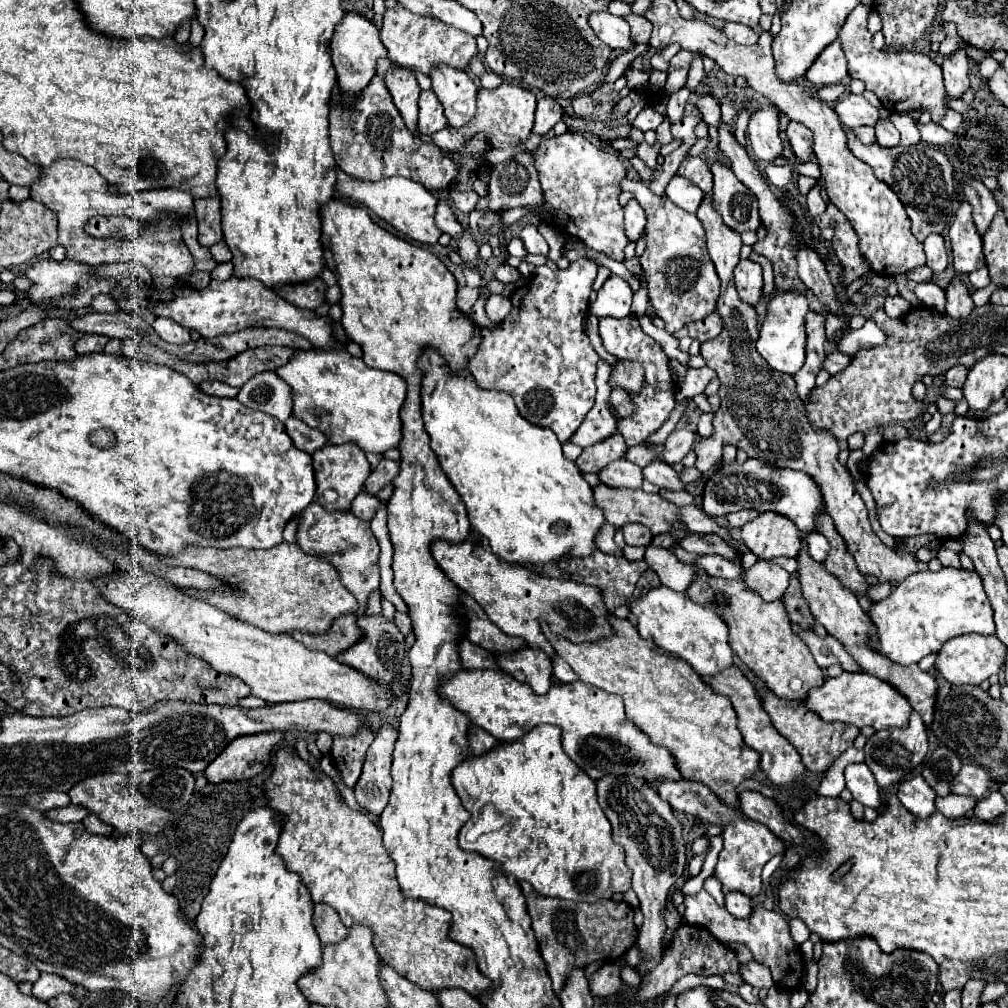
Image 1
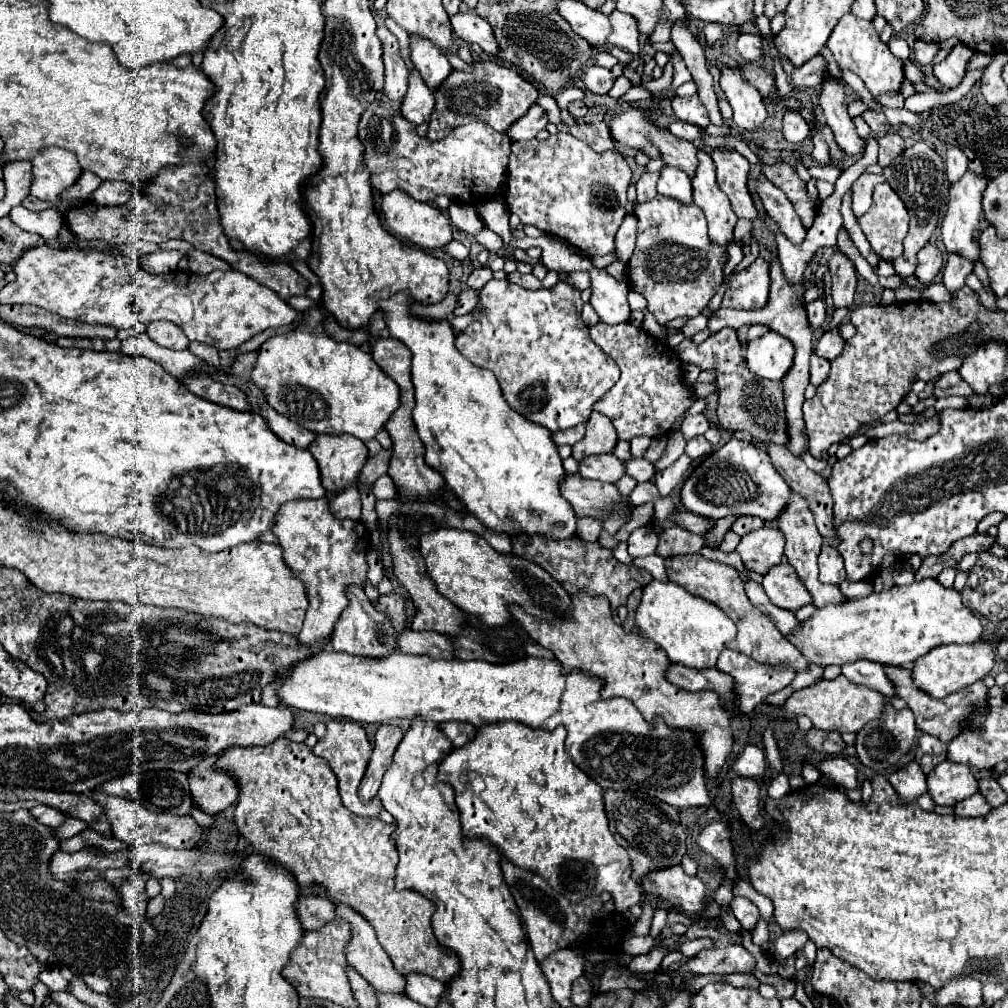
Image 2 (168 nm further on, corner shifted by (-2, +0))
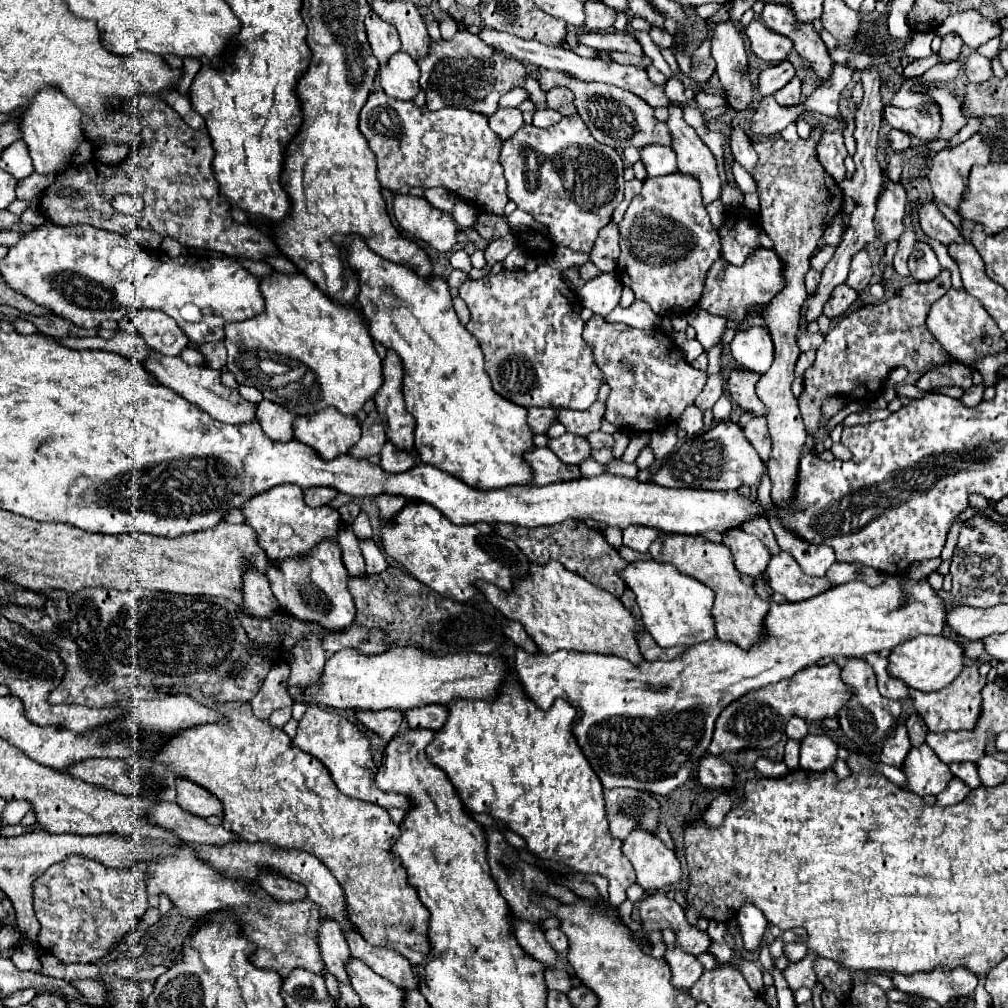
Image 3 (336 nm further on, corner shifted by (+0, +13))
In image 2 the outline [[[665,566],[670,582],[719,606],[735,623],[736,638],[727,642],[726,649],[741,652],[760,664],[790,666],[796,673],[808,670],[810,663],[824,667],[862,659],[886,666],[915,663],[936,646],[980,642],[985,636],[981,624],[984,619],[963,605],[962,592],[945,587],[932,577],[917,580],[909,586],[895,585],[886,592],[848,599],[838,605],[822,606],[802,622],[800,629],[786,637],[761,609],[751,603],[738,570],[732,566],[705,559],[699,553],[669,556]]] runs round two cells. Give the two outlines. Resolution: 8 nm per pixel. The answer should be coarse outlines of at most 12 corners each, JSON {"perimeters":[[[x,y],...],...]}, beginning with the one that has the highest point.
{"perimeters":[[[699,553],[669,556],[670,582],[735,623],[726,649],[760,664],[810,662],[751,603],[738,570]],[[928,577],[822,606],[787,638],[807,661],[915,663],[980,642]]]}

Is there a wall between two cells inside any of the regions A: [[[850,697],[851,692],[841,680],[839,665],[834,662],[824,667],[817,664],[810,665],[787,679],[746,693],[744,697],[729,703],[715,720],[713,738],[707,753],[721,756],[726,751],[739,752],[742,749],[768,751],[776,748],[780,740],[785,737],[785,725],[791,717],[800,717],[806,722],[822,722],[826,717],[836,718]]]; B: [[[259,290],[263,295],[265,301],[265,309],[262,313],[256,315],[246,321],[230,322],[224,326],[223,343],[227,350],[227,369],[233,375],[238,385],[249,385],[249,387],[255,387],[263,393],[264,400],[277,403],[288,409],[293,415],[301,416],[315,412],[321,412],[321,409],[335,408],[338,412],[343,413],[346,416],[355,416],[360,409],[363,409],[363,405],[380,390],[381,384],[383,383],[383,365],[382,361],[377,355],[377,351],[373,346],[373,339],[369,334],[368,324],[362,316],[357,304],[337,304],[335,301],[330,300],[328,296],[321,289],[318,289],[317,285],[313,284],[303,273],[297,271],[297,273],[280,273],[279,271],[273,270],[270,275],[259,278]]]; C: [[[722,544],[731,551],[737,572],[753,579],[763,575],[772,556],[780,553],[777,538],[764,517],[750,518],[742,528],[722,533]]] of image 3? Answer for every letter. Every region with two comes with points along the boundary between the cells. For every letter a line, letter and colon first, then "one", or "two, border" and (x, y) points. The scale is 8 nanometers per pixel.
A: one
B: one
C: two, border (741, 528), (756, 536), (771, 556)

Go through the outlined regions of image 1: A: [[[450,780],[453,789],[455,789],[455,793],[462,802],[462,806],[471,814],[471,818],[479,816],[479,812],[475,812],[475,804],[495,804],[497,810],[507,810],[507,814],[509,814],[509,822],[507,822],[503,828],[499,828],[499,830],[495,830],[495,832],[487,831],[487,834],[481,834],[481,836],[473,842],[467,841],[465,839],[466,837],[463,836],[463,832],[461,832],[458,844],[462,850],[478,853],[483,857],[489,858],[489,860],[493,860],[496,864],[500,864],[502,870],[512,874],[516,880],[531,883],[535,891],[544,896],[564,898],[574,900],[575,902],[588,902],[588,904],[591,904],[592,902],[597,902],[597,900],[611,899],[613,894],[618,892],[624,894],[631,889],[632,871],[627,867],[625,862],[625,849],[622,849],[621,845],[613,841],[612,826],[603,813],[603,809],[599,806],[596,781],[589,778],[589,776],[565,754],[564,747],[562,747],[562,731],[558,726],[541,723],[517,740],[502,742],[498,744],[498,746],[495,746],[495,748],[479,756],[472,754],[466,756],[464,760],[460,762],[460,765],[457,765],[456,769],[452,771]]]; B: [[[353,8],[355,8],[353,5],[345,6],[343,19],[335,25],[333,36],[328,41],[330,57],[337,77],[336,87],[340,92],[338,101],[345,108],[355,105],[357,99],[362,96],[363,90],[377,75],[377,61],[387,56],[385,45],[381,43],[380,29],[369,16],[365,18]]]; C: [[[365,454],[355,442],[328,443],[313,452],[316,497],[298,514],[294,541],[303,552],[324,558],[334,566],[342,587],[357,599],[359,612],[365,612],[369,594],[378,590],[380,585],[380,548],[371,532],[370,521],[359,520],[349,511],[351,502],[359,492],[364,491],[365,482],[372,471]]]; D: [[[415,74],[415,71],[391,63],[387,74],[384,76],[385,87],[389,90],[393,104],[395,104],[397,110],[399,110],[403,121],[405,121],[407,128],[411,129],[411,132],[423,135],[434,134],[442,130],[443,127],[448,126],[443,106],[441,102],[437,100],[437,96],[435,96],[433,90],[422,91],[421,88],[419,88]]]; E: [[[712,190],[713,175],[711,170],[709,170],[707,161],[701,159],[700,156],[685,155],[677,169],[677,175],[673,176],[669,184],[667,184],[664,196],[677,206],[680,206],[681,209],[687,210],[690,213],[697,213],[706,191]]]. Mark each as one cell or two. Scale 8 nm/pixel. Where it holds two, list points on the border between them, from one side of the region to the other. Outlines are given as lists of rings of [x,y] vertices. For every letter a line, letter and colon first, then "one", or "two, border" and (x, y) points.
A: one
B: one
C: two, border (314, 500), (327, 510), (348, 511)
D: two, border (422, 91), (417, 96), (416, 101), (416, 130), (418, 132)
E: two, border (677, 175), (683, 175), (705, 192)

